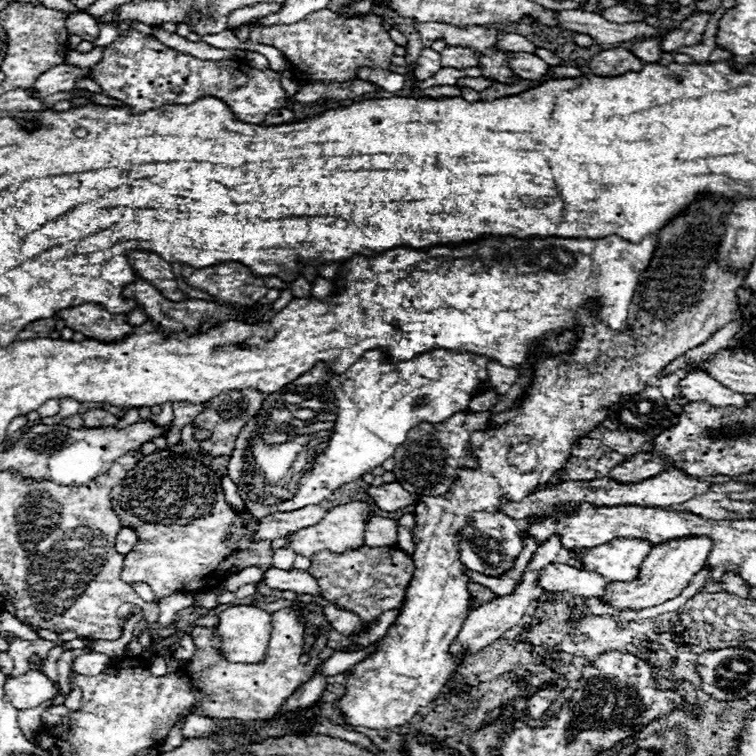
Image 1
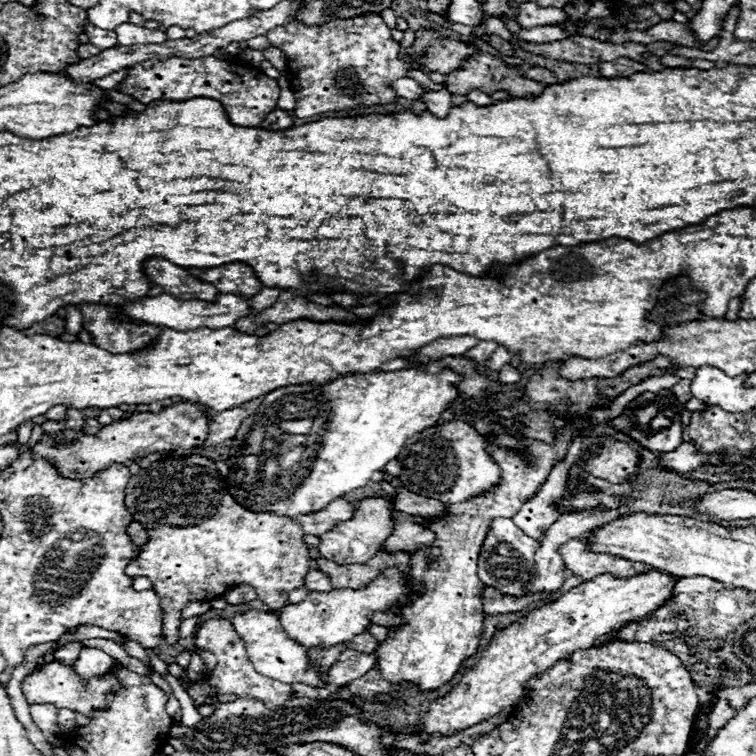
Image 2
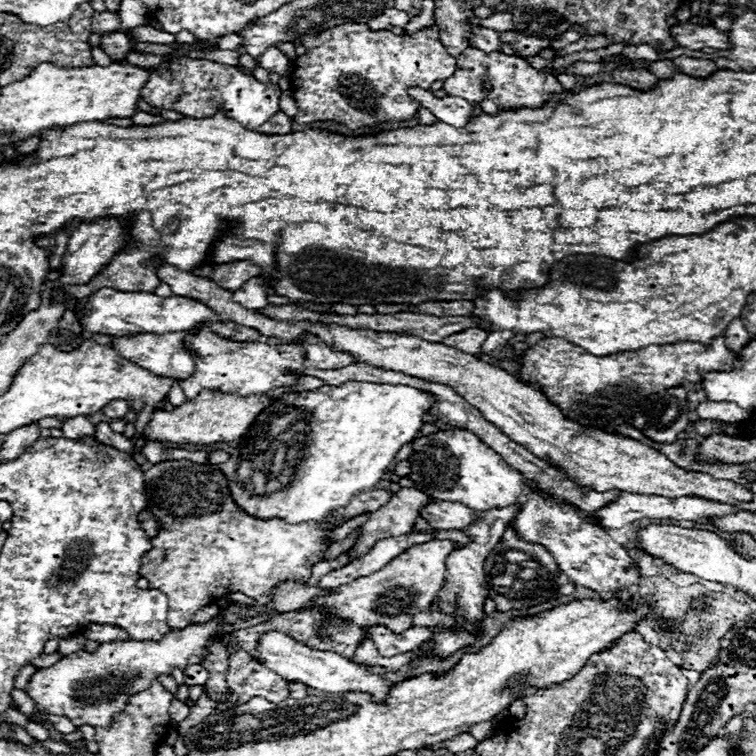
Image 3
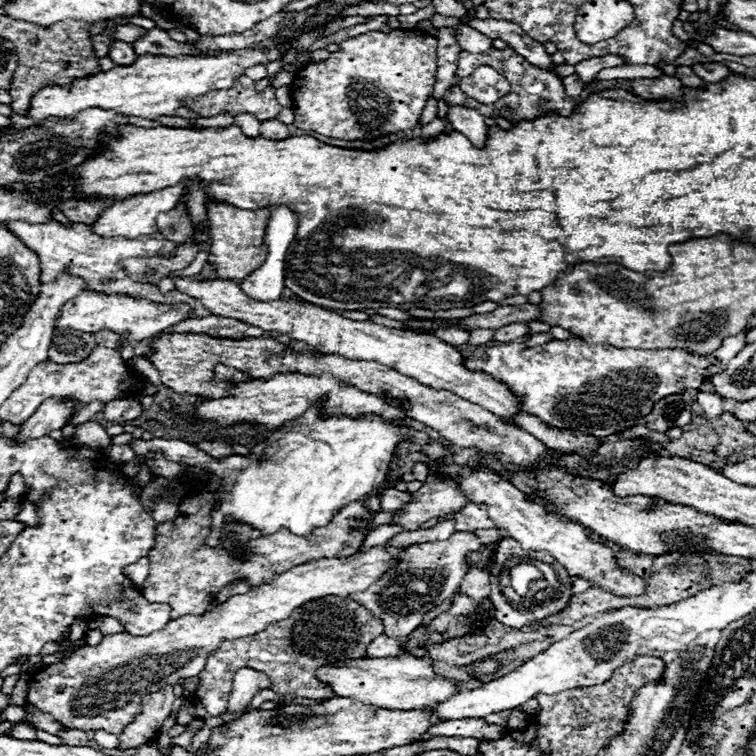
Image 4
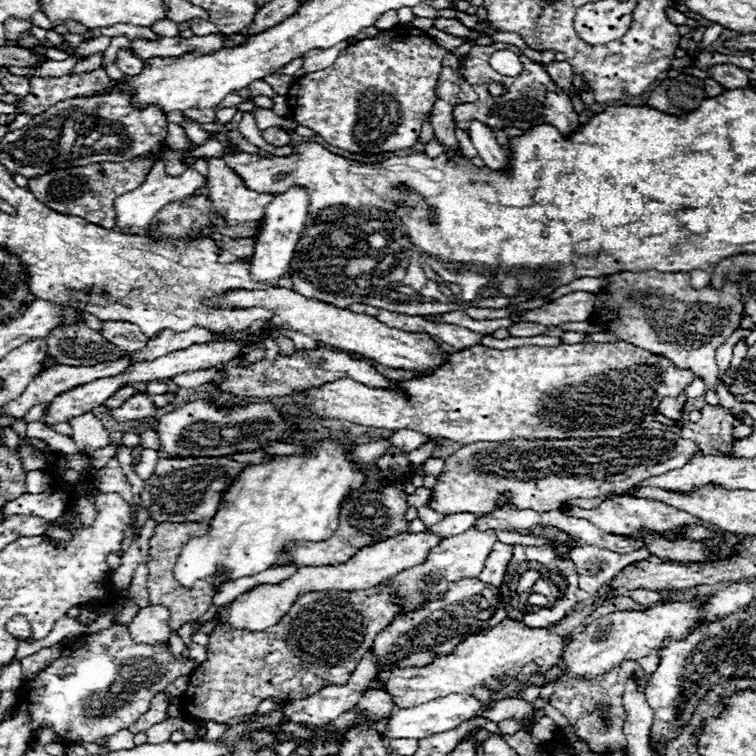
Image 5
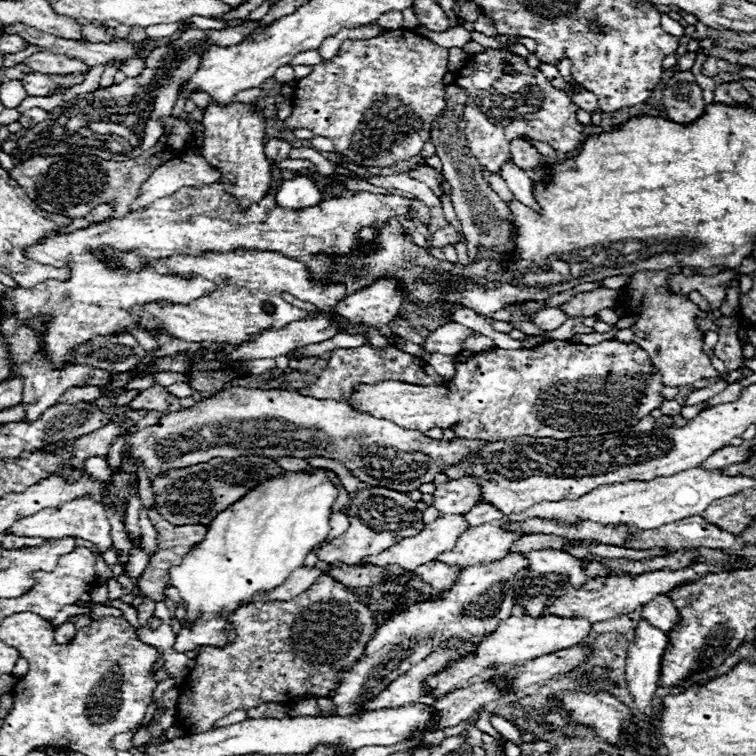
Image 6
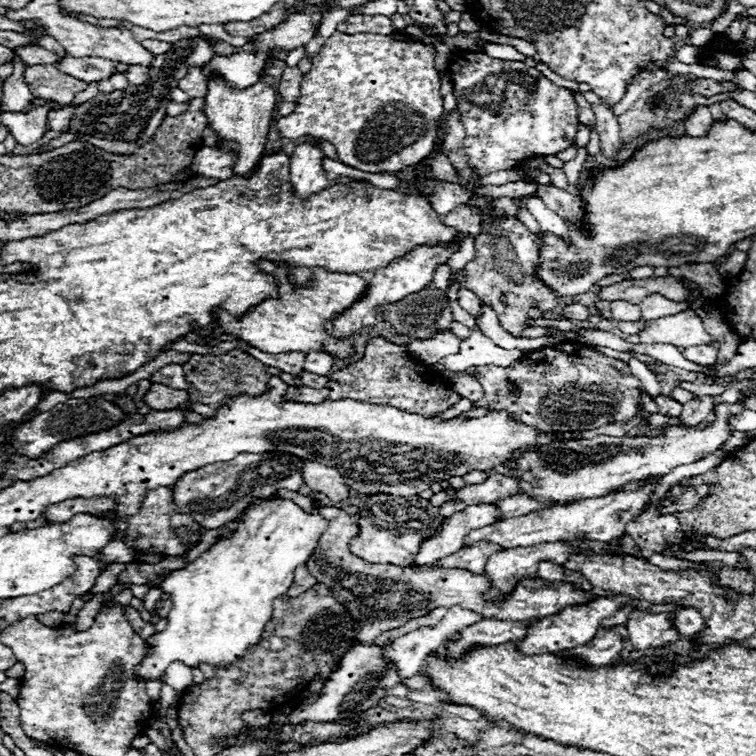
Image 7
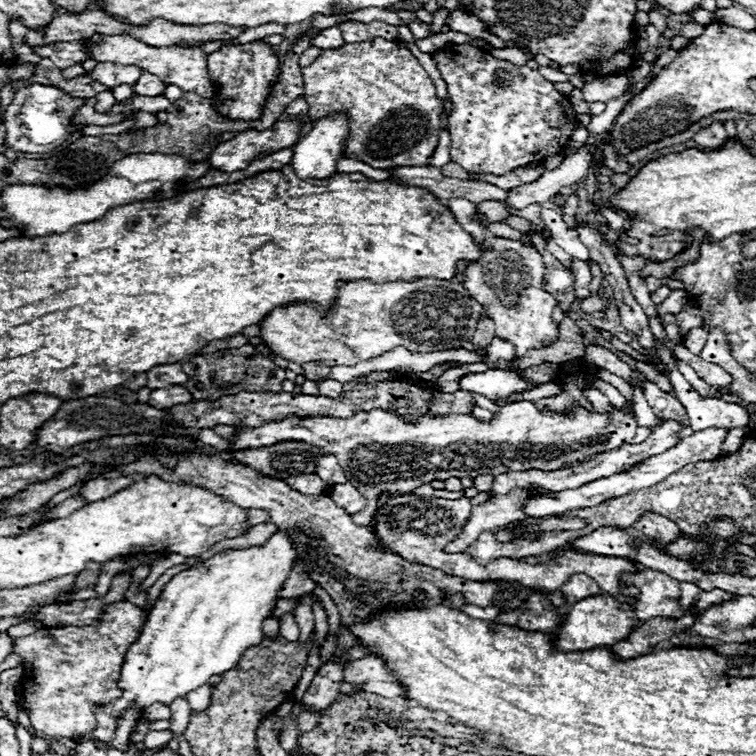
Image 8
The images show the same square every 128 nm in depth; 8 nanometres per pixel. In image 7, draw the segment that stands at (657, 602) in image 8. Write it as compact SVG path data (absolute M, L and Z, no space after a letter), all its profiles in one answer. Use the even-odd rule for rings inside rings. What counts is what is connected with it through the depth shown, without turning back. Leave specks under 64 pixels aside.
M632 612L628 618L628 638L636 650L654 650L674 644L678 640L676 630L668 624L668 612L648 614Z

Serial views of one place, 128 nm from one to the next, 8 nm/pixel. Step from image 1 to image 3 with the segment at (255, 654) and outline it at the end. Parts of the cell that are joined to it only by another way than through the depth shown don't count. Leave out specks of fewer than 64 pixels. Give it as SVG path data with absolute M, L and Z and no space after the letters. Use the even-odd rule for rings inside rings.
M270 630L270 632L260 636L258 656L260 656L260 662L268 670L276 672L280 678L284 678L288 682L298 680L298 682L302 682L314 690L340 692L340 694L344 694L344 692L368 692L368 694L372 694L374 702L382 702L384 696L388 694L390 686L394 686L394 682L390 678L384 678L384 674L370 674L366 666L348 662L340 654L310 650L308 646L296 642L294 638L290 638L288 634L282 634L278 630Z

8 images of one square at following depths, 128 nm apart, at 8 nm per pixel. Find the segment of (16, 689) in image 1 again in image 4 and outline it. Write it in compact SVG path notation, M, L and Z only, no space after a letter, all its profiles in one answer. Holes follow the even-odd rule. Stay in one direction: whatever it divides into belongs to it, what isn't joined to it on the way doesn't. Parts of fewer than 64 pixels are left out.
M376 546L364 554L352 554L342 560L300 564L260 588L232 596L202 616L170 620L168 626L156 634L144 638L134 638L126 632L104 636L98 646L84 646L66 656L62 662L50 664L32 674L28 680L26 702L46 714L52 714L64 728L78 728L86 732L106 730L120 734L138 712L142 696L158 692L166 684L198 676L204 670L208 656L220 646L220 642L256 634L268 624L288 618L296 608L310 600L362 592L380 580L400 552L402 550Z

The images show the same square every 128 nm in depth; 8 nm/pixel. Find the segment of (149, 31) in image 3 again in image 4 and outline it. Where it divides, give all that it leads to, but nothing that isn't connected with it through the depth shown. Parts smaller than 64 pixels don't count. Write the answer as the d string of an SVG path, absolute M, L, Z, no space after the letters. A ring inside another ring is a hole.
M126 24L126 26L118 26L118 30L114 32L114 40L122 40L122 42L136 42L138 38L142 38L146 34L144 28L134 26L134 24Z

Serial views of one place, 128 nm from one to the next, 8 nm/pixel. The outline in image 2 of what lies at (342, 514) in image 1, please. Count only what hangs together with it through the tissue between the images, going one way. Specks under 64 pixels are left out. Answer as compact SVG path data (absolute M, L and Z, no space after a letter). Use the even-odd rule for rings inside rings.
M362 498L356 500L354 516L348 522L336 524L328 534L320 538L320 552L322 556L334 560L336 564L352 564L352 562L366 562L370 560L384 544L384 538L392 532L392 502L384 498Z

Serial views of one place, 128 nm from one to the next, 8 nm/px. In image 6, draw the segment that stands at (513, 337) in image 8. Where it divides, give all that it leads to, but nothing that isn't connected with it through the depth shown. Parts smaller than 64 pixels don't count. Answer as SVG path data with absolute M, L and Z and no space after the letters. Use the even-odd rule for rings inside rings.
M452 82L452 84L444 86L444 100L446 100L446 108L432 122L430 136L436 146L438 158L442 160L442 172L452 188L452 204L454 204L454 210L460 218L462 234L466 236L468 256L470 256L470 260L476 260L476 246L478 244L484 244L484 246L500 250L500 252L508 252L514 248L514 242L510 240L510 226L506 224L506 220L512 218L512 214L510 214L508 206L502 202L502 198L484 180L478 160L472 156L470 148L466 146L462 110L464 110L464 104L468 102L468 94L464 88L460 88L458 84ZM446 116L452 118L452 122L444 122Z

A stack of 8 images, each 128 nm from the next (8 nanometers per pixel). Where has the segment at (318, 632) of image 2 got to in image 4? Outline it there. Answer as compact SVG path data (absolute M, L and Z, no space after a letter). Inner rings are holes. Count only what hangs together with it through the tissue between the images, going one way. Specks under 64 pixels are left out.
M454 532L444 542L426 542L424 546L412 546L398 558L398 564L394 568L382 574L378 582L374 582L368 590L356 594L356 602L364 606L372 616L382 620L386 636L404 638L416 630L416 626L420 626L426 612L454 594L456 586L460 586L460 580L468 572L468 566L464 564L466 554L478 550L480 546L482 544L476 536L460 532Z

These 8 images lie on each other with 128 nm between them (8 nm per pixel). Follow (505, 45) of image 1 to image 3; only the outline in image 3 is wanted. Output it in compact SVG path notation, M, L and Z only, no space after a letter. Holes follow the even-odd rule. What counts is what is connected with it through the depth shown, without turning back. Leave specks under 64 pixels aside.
M342 24L320 34L304 36L296 44L306 48L306 54L298 56L292 70L292 96L296 100L298 112L294 120L298 124L318 122L318 120L338 120L348 128L376 126L384 120L408 120L418 110L406 94L408 86L430 88L434 80L444 80L454 74L456 58L446 52L440 42L440 28L432 24L430 28L418 30L414 36L396 36L390 30L370 30L366 24Z

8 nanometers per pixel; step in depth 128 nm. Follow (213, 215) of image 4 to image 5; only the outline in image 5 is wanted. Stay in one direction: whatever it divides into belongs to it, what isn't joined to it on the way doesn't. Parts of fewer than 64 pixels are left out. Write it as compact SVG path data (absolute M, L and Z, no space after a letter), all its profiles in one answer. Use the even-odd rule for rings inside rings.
M220 158L208 160L208 190L212 210L228 224L260 222L264 208L272 202L272 194L256 194L244 186ZM218 232L210 236L220 248L220 262L236 262L236 260L252 260L256 238L228 238Z

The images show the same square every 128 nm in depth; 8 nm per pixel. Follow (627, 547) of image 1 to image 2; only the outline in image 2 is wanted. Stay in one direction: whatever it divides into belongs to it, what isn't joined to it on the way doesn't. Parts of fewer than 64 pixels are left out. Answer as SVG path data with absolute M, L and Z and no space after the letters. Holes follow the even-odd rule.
M574 538L572 542L566 542L560 546L560 554L564 560L564 566L572 570L574 576L582 576L584 580L596 578L600 574L612 574L618 578L632 578L640 572L644 572L642 562L632 562L614 554L592 554L590 550L584 548L586 542L584 538Z

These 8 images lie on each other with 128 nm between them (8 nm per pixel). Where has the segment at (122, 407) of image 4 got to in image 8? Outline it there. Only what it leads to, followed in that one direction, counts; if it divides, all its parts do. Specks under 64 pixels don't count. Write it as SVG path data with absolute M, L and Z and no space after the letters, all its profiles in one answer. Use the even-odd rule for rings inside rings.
M168 386L168 388L152 390L148 404L154 408L170 408L176 404L188 404L192 400L194 400L192 394L188 394L184 386Z

